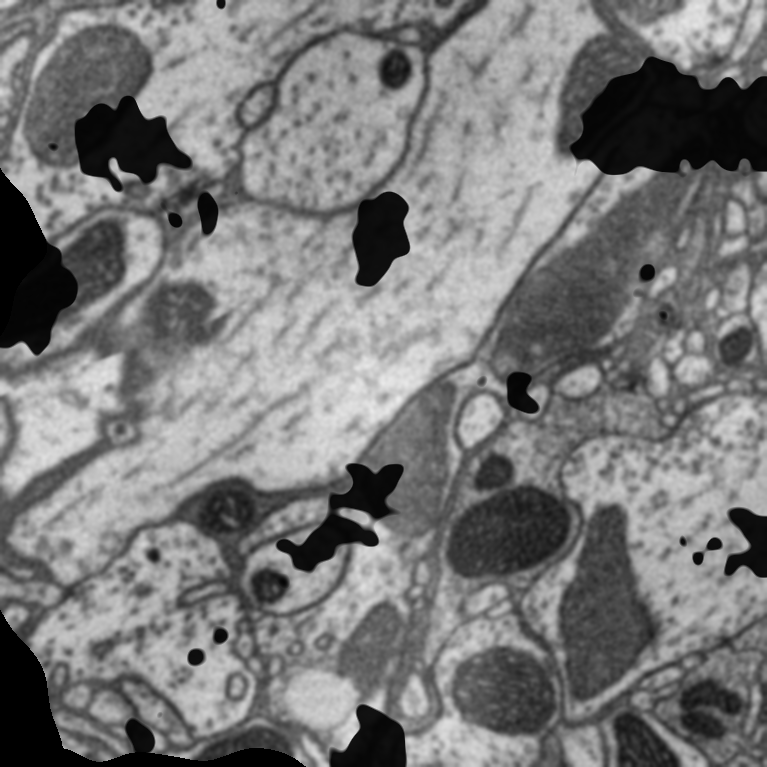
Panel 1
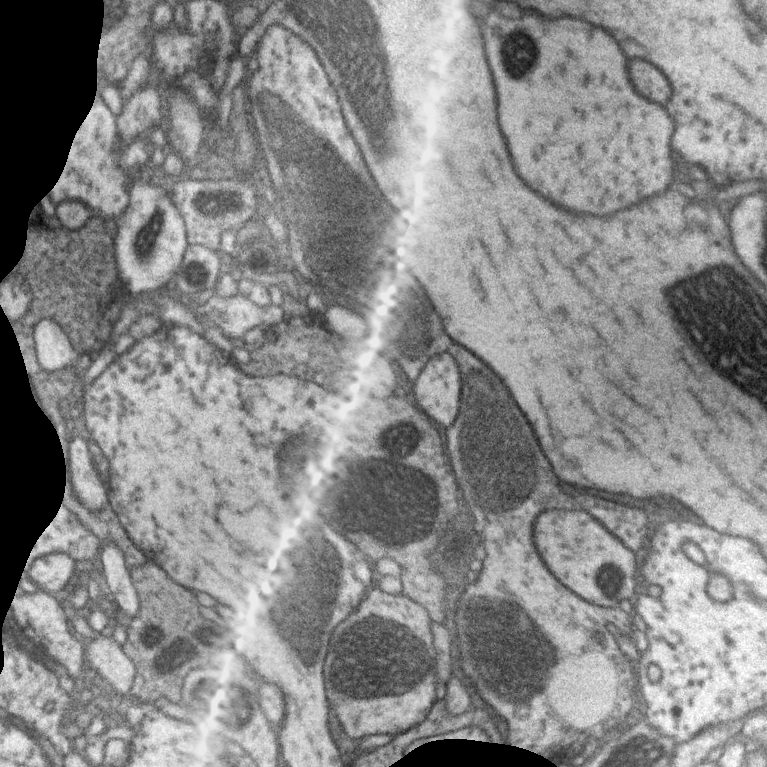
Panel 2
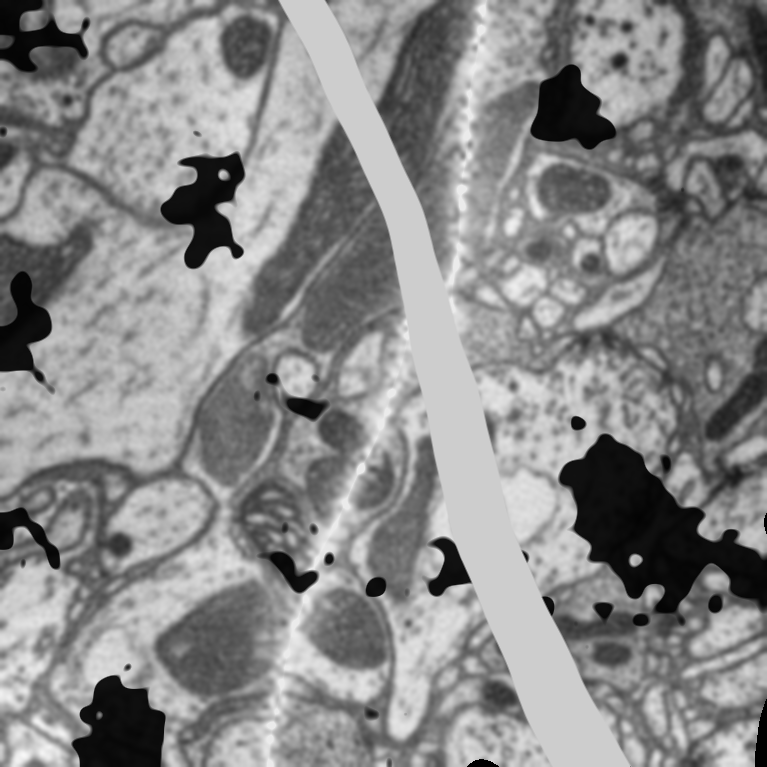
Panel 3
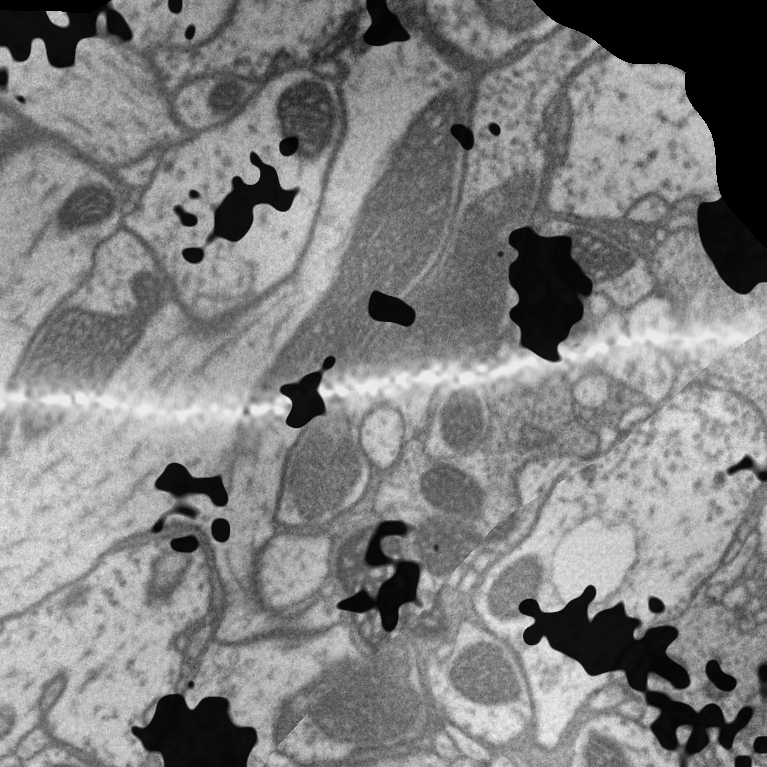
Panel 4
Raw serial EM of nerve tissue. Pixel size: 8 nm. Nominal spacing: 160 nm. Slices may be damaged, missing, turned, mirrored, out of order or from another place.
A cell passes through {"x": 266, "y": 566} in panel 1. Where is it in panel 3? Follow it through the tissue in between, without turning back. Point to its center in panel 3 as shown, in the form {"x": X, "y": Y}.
{"x": 156, "y": 518}

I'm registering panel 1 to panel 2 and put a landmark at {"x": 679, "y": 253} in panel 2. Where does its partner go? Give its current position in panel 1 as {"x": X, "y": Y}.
{"x": 223, "y": 268}

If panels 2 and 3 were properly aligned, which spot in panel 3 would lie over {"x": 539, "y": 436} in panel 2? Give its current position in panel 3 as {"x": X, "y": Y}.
{"x": 194, "y": 408}

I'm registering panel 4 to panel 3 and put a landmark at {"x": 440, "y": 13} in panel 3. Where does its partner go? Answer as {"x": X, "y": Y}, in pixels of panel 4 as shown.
{"x": 461, "y": 72}

